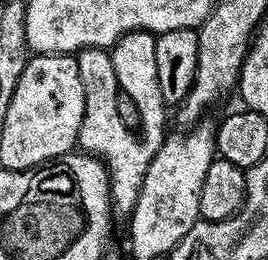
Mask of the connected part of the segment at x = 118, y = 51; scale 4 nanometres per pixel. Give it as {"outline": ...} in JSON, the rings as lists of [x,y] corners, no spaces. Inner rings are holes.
{"outline":[[[131,31],[114,43],[111,52],[104,47],[86,47],[75,55],[85,90],[85,112],[77,131],[77,143],[82,152],[96,155],[105,164],[105,170],[109,173],[109,197],[114,212],[122,217],[133,214],[147,165],[161,148],[167,134],[167,104],[158,85],[156,48],[157,40],[152,32]],[[120,87],[135,105],[137,117],[141,120],[139,131],[142,135],[129,131],[121,116],[121,107],[117,104],[117,90]]]}

